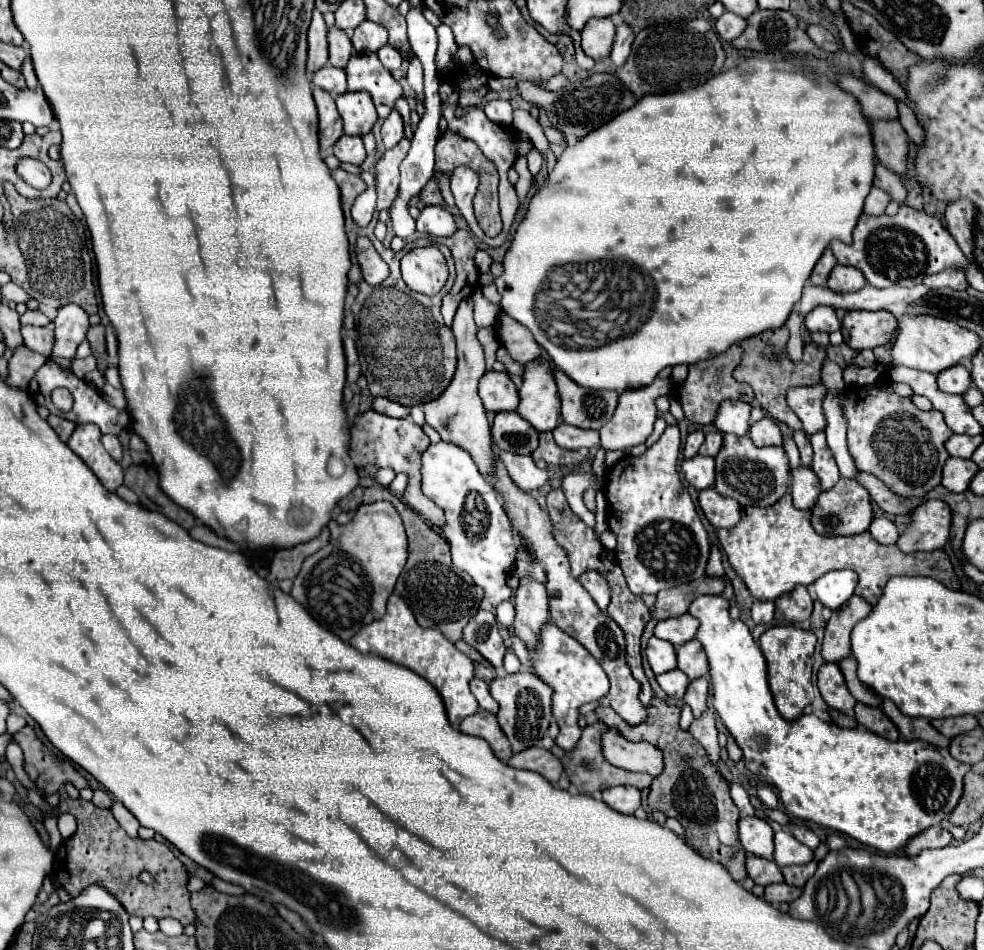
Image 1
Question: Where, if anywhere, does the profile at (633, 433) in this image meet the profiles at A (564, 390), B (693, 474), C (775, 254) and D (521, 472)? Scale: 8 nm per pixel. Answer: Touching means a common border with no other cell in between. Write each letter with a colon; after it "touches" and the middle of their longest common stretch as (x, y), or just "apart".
A: touches (612, 415)
B: apart
C: touches (638, 387)
D: apart

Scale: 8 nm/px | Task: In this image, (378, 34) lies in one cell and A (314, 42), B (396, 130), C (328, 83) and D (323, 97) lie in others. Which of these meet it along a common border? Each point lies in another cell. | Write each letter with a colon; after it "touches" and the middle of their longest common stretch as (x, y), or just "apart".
A: apart
B: apart
C: apart
D: apart

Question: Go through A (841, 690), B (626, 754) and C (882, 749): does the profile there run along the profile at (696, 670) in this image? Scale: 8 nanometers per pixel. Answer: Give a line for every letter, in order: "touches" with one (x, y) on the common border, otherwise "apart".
A: apart
B: apart
C: touches (705, 654)

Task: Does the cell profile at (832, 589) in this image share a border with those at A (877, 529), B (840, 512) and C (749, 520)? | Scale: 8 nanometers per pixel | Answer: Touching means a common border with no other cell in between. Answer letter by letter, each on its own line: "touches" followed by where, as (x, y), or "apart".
A: apart
B: apart
C: touches (840, 569)

